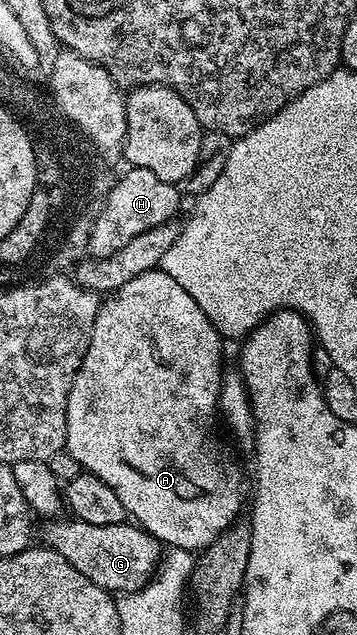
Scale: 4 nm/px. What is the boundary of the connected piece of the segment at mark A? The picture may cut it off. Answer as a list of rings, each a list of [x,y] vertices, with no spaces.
[[[154,269],[127,281],[127,285],[120,287],[118,291],[112,292],[109,299],[100,304],[97,308],[97,316],[91,329],[89,348],[85,350],[83,361],[71,381],[71,389],[65,406],[65,446],[64,450],[69,453],[75,461],[88,474],[99,477],[111,489],[115,489],[115,497],[123,501],[123,509],[126,516],[136,526],[142,527],[149,535],[157,538],[157,542],[168,545],[170,548],[190,553],[204,552],[217,537],[222,535],[230,525],[238,522],[241,511],[241,502],[246,502],[247,487],[245,491],[245,479],[241,476],[241,467],[225,452],[223,444],[217,440],[213,432],[213,426],[219,423],[219,408],[217,402],[221,396],[221,343],[223,336],[215,329],[215,325],[195,305],[191,293],[179,285],[173,277],[167,277],[167,273],[160,269]]]

